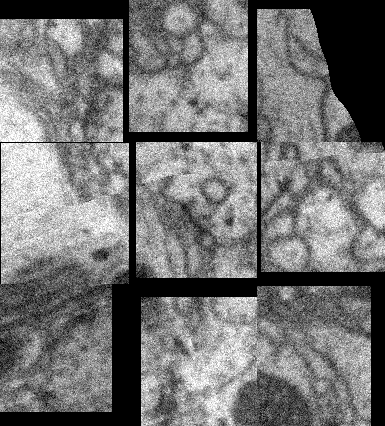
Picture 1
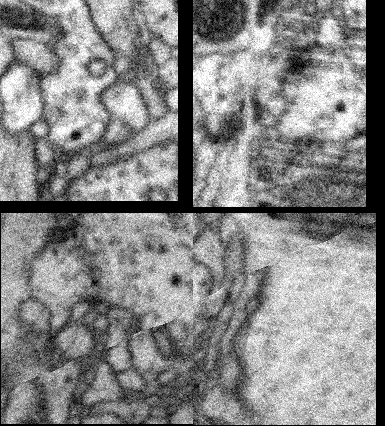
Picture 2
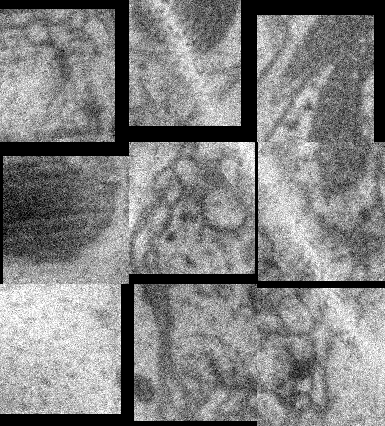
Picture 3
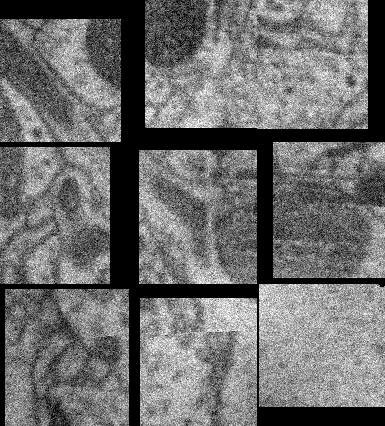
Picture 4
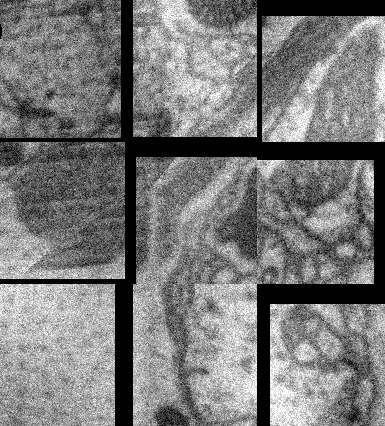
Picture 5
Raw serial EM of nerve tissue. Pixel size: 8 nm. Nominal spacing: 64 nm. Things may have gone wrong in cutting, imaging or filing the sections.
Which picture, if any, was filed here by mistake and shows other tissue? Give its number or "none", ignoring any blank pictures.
none

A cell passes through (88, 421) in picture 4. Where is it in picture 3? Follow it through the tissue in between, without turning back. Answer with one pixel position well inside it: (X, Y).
(213, 330)

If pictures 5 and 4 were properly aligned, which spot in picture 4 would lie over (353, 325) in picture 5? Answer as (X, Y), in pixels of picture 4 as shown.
(14, 338)

